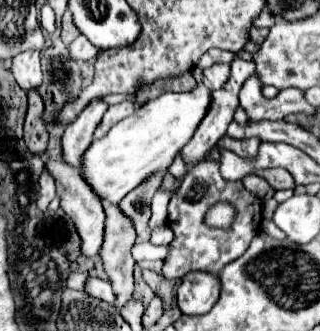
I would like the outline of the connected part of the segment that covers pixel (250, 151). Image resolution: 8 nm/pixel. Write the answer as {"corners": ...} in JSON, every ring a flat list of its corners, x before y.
{"corners":[[223,136,221,142,219,142,219,148,229,148,233,150,237,156,245,158,245,160,253,160,257,156,257,148,259,148,259,138,251,138,247,142,235,142,233,138,227,138]]}

